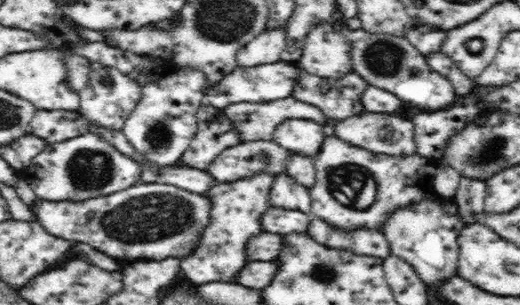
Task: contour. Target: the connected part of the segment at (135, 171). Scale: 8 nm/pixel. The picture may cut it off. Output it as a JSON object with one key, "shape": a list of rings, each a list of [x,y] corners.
{"shape":[[[87,132],[71,139],[50,143],[34,158],[35,174],[26,179],[37,197],[51,201],[77,201],[135,185],[141,179],[144,167],[115,149],[103,136]]]}

